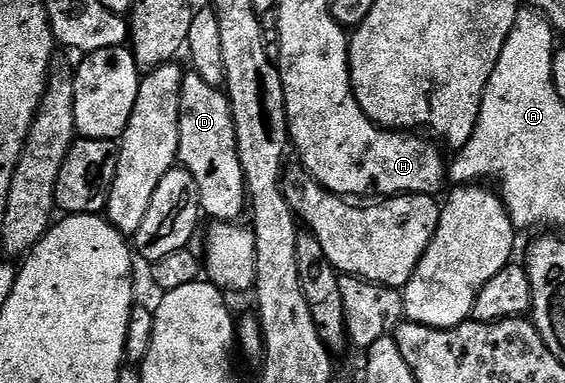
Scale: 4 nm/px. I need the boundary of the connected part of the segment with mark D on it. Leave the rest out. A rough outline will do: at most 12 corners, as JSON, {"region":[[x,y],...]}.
{"region":[[185,73],[178,162],[212,222],[245,213],[228,95]]}

